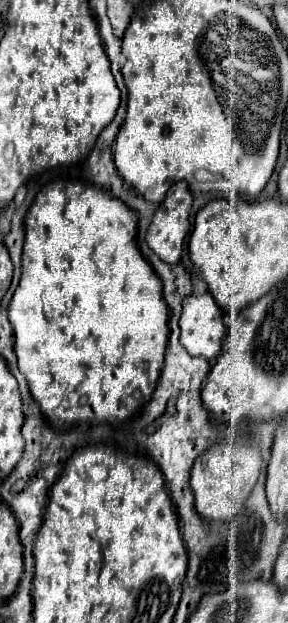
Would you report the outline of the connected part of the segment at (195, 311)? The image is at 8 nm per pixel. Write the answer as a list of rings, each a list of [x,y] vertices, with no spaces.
[[[192,293],[182,301],[180,343],[192,357],[214,361],[222,351],[224,341],[224,311],[206,293]]]

